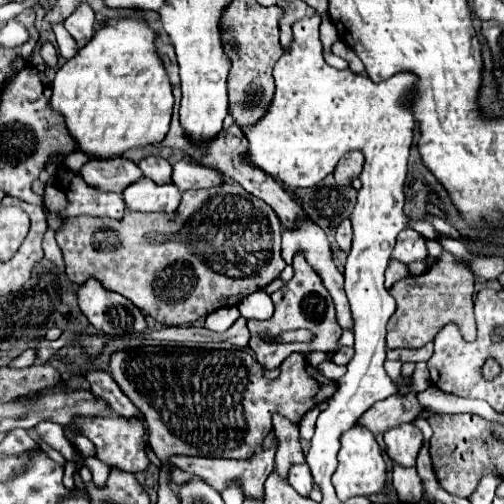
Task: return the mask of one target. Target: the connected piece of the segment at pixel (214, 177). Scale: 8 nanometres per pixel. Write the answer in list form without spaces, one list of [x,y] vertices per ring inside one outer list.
[[[187,159],[177,161],[173,165],[173,183],[181,189],[205,189],[205,187],[217,187],[225,183],[225,177],[219,169],[205,167],[199,163],[191,163]]]

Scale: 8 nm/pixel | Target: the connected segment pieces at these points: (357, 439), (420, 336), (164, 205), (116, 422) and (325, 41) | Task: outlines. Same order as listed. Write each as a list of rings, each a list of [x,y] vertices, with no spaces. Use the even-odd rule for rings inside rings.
[[[351,427],[349,431],[345,431],[341,435],[341,449],[339,449],[339,467],[333,473],[333,487],[337,491],[337,497],[341,501],[347,501],[351,497],[363,495],[375,495],[381,493],[385,489],[385,479],[387,479],[387,465],[383,459],[383,453],[373,437],[371,431],[367,431],[365,427]]]
[[[443,251],[439,259],[423,273],[423,275],[409,275],[407,279],[401,279],[393,285],[391,295],[397,303],[395,313],[391,315],[391,321],[387,323],[387,347],[399,349],[399,347],[423,347],[425,343],[433,341],[435,335],[447,325],[455,323],[463,331],[463,339],[475,341],[475,319],[473,319],[473,273],[469,271],[467,263],[463,259],[455,259],[449,251]]]
[[[141,177],[139,181],[131,183],[127,191],[123,191],[123,201],[133,211],[173,213],[179,207],[181,191],[173,183],[157,185],[155,181]]]
[[[75,417],[73,419],[83,435],[91,439],[97,447],[97,459],[105,465],[117,467],[121,471],[143,471],[149,465],[147,459],[147,445],[143,441],[145,427],[139,419],[123,419],[123,417]]]
[[[322,17],[320,25],[320,38],[325,52],[331,52],[331,45],[339,40],[337,29],[329,17]]]

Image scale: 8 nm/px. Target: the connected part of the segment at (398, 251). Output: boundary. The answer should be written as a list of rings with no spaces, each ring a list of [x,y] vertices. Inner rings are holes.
[[[413,231],[399,233],[391,259],[401,261],[401,263],[411,263],[415,259],[427,259],[427,247],[425,247],[423,237]]]

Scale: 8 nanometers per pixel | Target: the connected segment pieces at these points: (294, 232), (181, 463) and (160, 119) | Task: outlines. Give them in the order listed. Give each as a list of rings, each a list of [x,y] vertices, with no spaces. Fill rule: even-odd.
[[[301,219],[301,221],[297,223],[297,229],[287,229],[287,231],[283,231],[281,239],[283,239],[283,243],[281,243],[283,261],[285,261],[287,265],[291,265],[297,249],[301,249],[301,251],[305,253],[305,259],[309,261],[309,265],[315,267],[315,271],[321,275],[327,291],[331,293],[331,297],[333,297],[333,301],[335,301],[335,307],[337,307],[337,319],[339,319],[341,329],[353,329],[353,319],[351,319],[349,301],[347,301],[347,295],[345,295],[345,291],[343,291],[343,275],[337,271],[337,267],[335,267],[335,263],[333,263],[333,253],[331,253],[329,241],[327,241],[325,233],[321,231],[321,227],[319,227],[317,223],[313,223],[311,219]]]
[[[277,441],[273,447],[261,449],[255,455],[251,455],[251,459],[215,459],[215,457],[193,457],[193,455],[171,455],[171,463],[183,471],[189,471],[191,475],[199,475],[203,481],[211,483],[211,487],[215,487],[217,491],[223,491],[233,479],[237,479],[243,487],[245,497],[259,499],[259,497],[263,497],[263,483],[275,465],[273,463],[275,451],[277,451]]]
[[[139,15],[115,17],[107,21],[101,29],[97,29],[93,39],[83,47],[83,51],[79,51],[57,71],[53,79],[51,107],[65,115],[69,133],[81,143],[81,149],[87,155],[97,159],[109,159],[115,155],[123,155],[129,149],[145,147],[165,139],[173,115],[173,93],[169,75],[163,67],[161,57],[157,55],[157,35],[159,31],[153,29]]]

